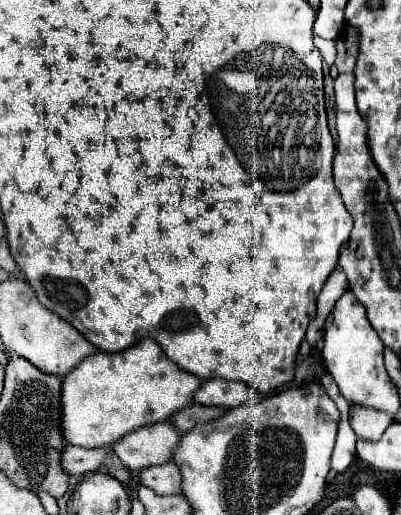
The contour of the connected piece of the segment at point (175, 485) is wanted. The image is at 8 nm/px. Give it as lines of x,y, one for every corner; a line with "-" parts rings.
173,462
143,468
139,472
139,482
157,494
179,494
181,492
181,472

